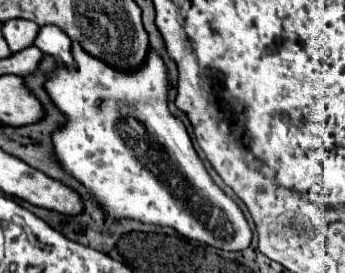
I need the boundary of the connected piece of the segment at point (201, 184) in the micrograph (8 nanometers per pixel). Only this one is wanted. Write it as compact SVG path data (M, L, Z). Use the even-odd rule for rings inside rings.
M72 42L72 54L78 70L58 66L46 82L46 92L66 116L66 126L52 134L64 170L80 180L110 216L170 226L186 238L228 252L248 248L252 230L242 210L212 182L184 124L166 106L168 72L162 58L150 50L140 70L118 72L86 54L78 42ZM96 100L102 100L102 106L96 106Z

